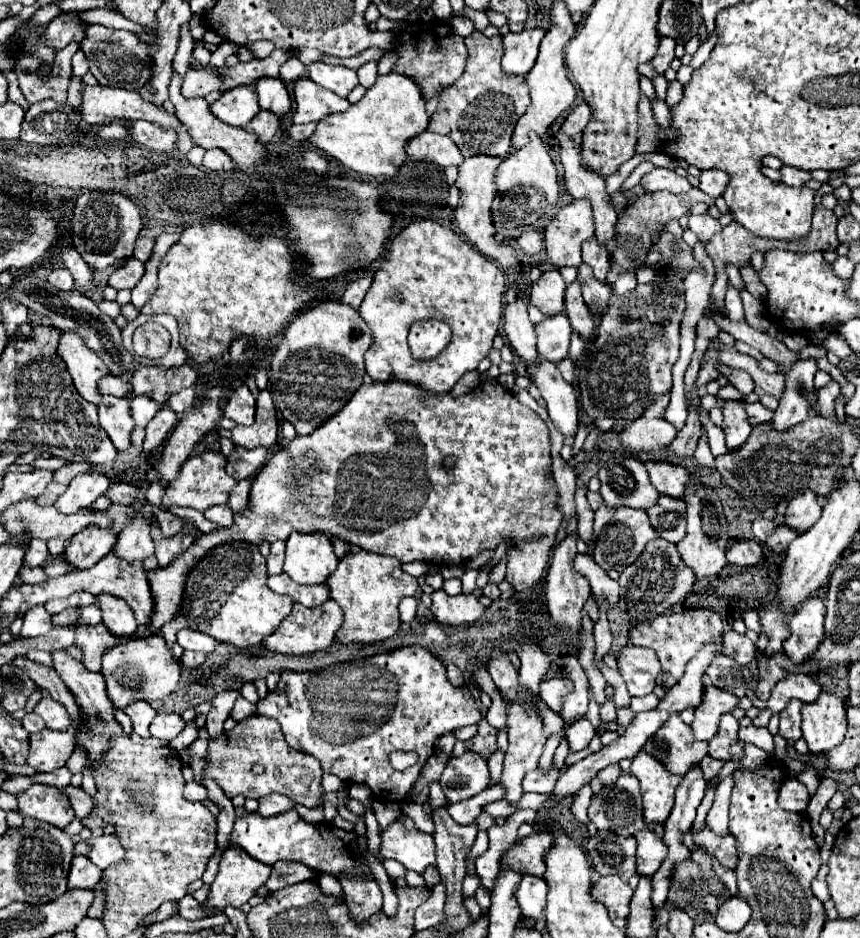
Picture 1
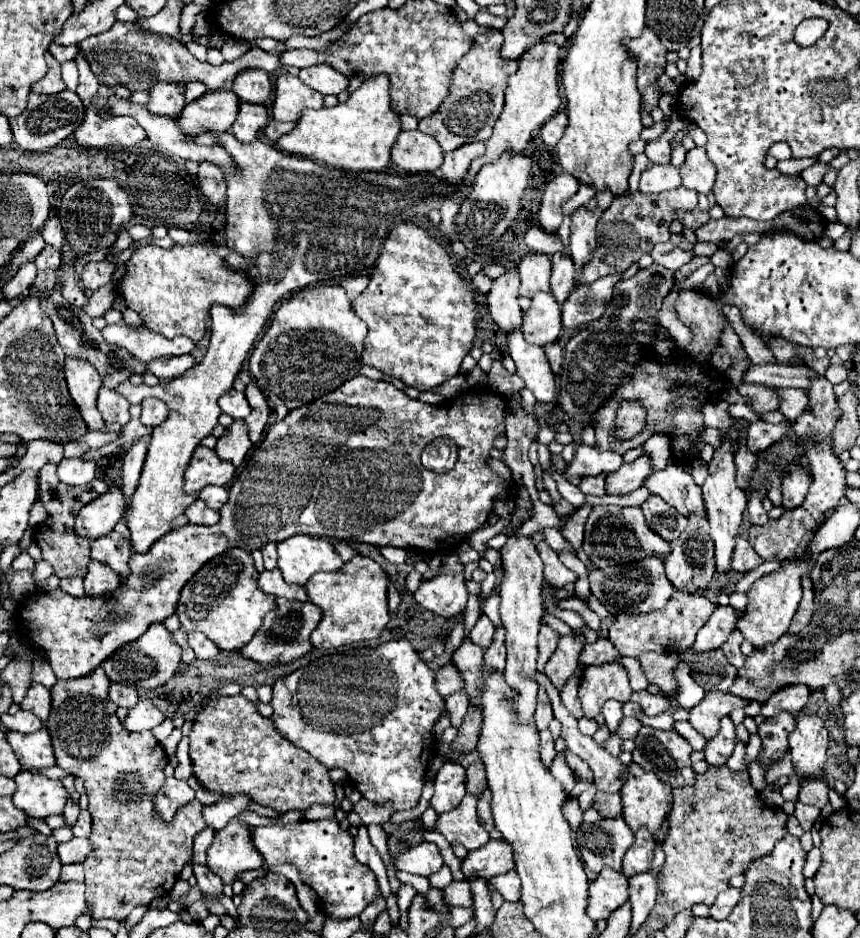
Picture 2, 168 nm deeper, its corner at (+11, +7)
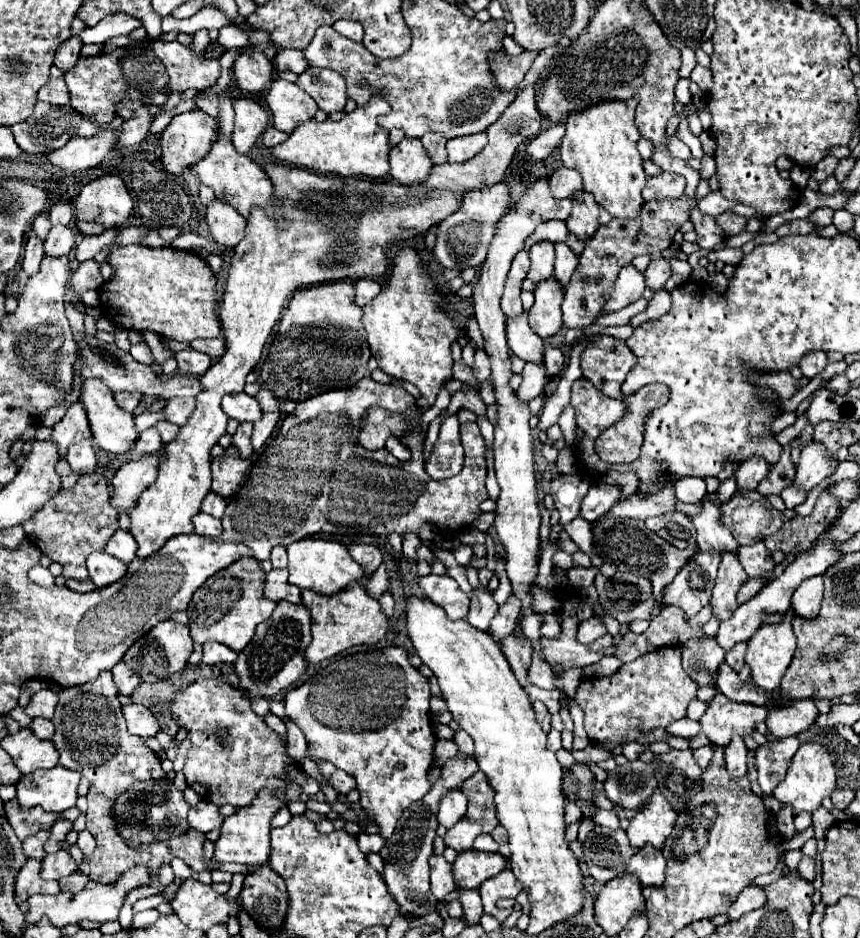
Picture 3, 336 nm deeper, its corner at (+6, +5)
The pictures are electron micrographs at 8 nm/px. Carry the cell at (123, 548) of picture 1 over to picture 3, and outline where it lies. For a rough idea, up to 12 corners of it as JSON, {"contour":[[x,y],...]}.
{"contour":[[155,428],[143,430],[135,442],[133,458],[151,456],[163,442]]}

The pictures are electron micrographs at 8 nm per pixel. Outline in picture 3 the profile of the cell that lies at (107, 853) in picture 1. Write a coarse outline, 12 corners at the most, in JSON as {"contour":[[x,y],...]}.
{"contour":[[67,850],[45,854],[41,876],[59,880],[77,870]]}

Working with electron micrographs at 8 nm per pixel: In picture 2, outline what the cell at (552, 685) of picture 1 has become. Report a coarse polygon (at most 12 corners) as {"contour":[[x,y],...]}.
{"contour":[[544,688],[538,690],[534,712],[538,730],[546,730],[552,718]]}

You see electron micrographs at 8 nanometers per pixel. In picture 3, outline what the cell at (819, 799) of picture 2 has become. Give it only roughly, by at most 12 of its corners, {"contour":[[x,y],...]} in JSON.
{"contour":[[819,806],[813,812],[815,838],[821,840],[835,816]]}

